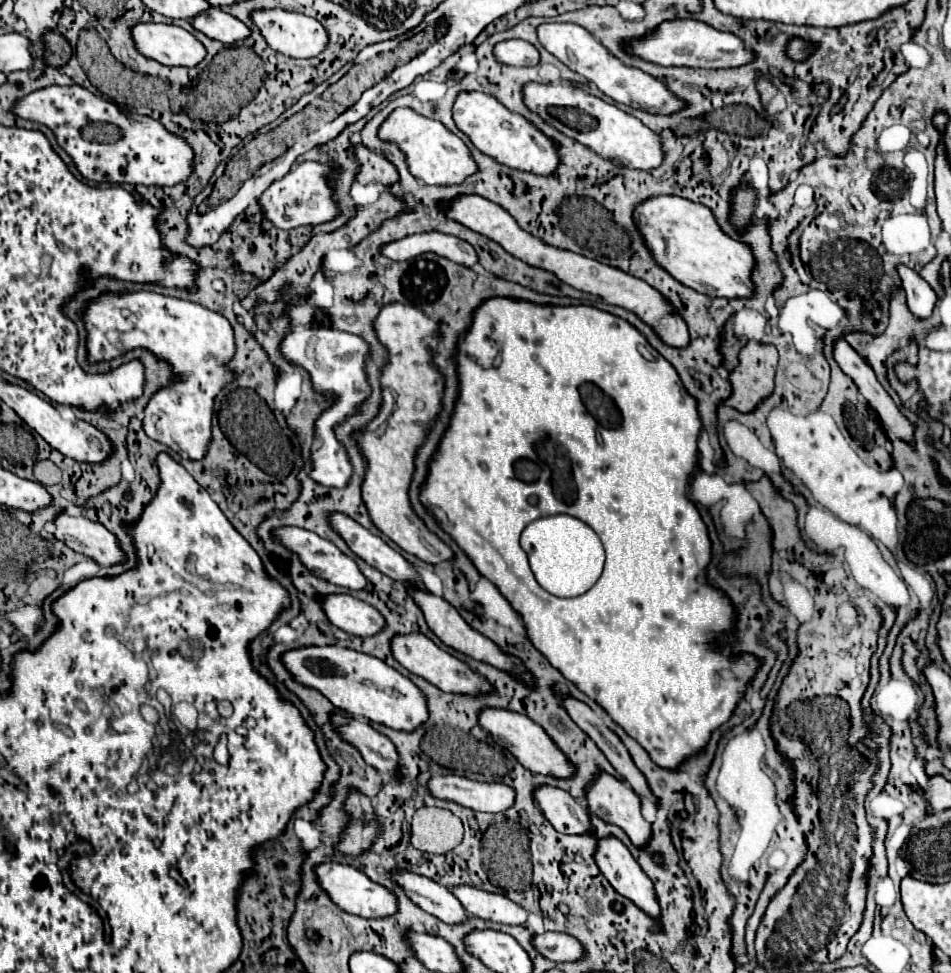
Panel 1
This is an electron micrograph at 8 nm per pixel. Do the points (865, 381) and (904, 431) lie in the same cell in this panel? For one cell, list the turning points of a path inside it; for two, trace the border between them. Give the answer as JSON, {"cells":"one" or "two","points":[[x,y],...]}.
{"cells":"one","points":[[887,410]]}

